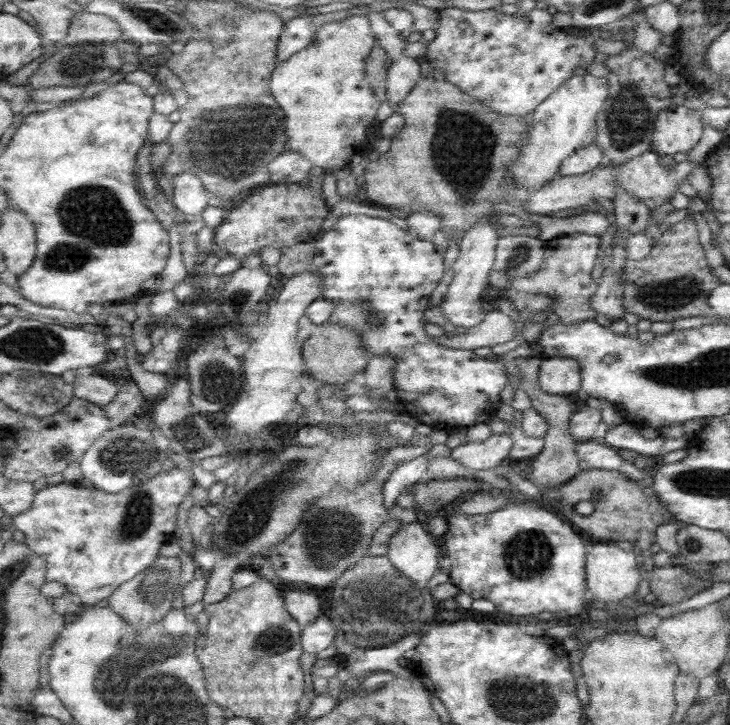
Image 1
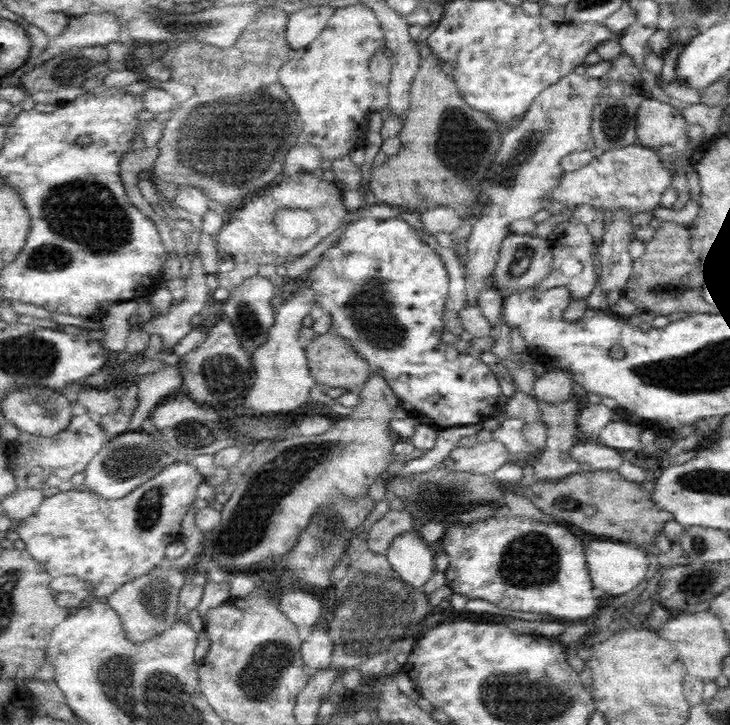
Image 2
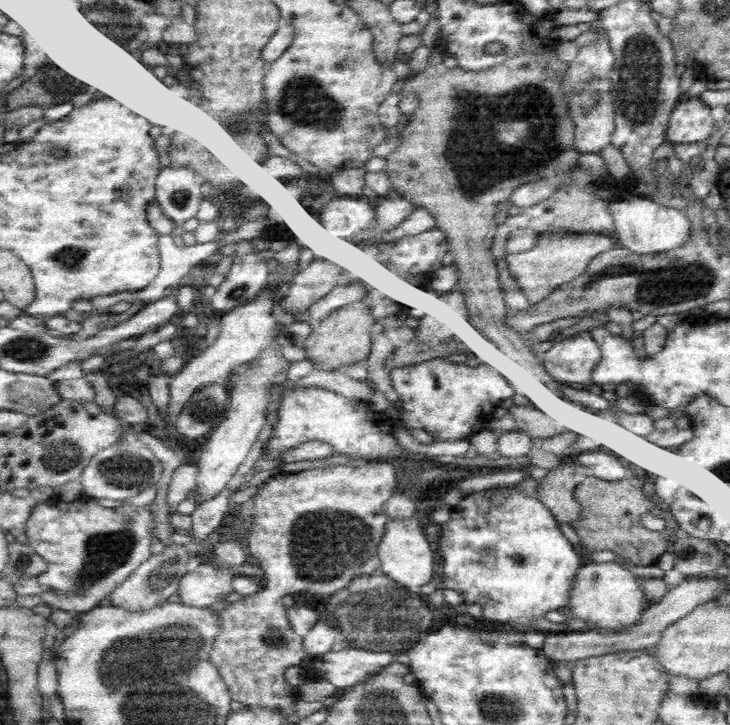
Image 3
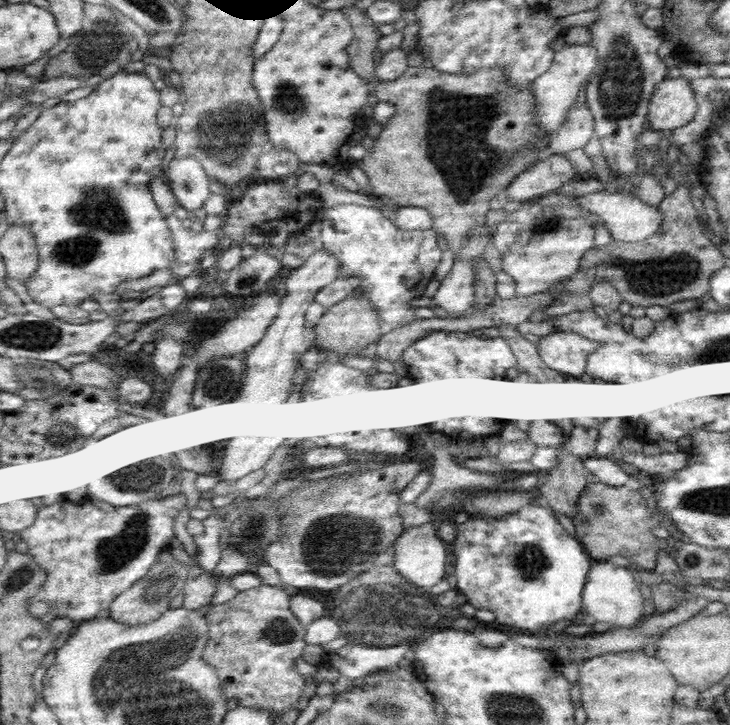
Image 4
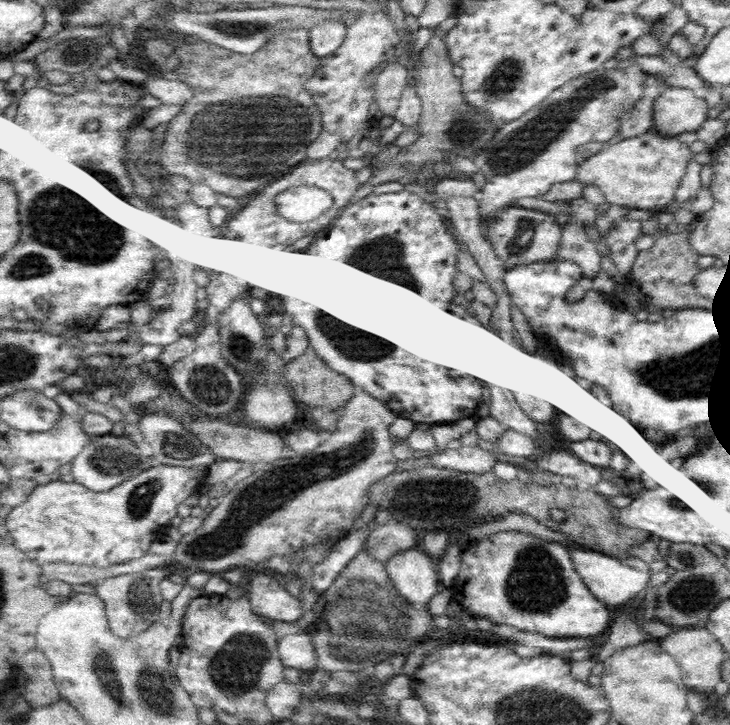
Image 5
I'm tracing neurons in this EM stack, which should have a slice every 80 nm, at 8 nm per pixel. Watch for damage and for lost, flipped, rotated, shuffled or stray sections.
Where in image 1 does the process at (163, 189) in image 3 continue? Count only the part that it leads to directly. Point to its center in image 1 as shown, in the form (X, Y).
(191, 196)

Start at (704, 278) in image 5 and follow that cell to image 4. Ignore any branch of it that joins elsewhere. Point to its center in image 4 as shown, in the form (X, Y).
(726, 285)

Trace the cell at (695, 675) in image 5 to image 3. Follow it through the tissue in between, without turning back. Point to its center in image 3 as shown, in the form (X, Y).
(706, 643)

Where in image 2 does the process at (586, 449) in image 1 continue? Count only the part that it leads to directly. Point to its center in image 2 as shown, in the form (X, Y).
(600, 457)

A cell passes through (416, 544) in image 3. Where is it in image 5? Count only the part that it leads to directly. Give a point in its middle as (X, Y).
(414, 575)

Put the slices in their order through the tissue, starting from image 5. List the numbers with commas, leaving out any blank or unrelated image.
5, 2, 1, 4, 3

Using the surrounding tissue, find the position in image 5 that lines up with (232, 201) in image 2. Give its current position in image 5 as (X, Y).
(244, 189)

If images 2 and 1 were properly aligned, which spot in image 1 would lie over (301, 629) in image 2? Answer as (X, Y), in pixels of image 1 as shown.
(299, 621)

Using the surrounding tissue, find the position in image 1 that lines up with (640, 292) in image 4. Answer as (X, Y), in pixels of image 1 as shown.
(646, 310)

